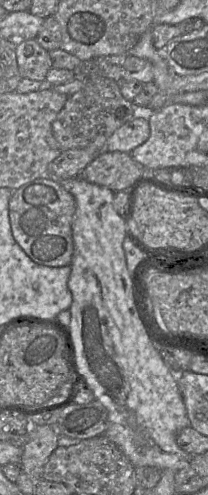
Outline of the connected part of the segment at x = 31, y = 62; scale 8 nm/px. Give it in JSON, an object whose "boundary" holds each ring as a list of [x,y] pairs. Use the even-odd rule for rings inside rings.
{"boundary":[[[35,38],[22,41],[16,47],[18,69],[22,78],[44,81],[52,68],[49,51]]]}

